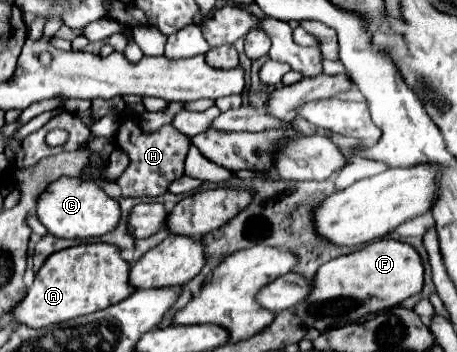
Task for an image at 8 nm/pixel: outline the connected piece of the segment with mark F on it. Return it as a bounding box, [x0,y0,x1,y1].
[292,238,424,330]

